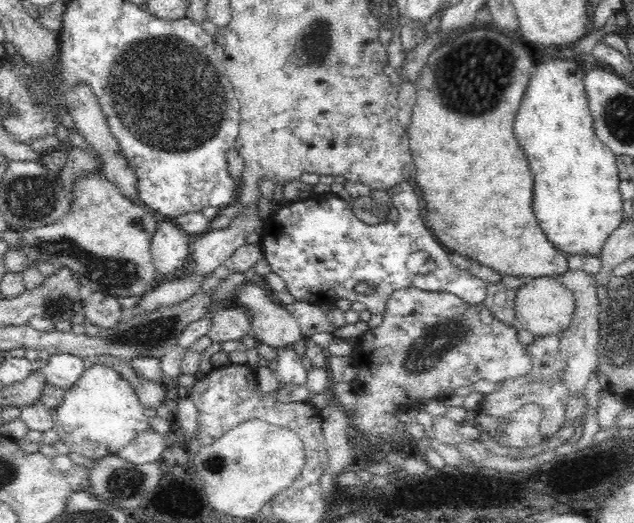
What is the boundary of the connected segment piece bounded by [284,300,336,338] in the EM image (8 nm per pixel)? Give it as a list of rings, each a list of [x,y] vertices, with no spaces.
[[[295,301],[284,305],[294,318],[299,322],[303,336],[311,337],[316,332],[332,332],[334,325],[328,319],[328,315],[320,309],[320,305],[308,304],[307,302]]]

